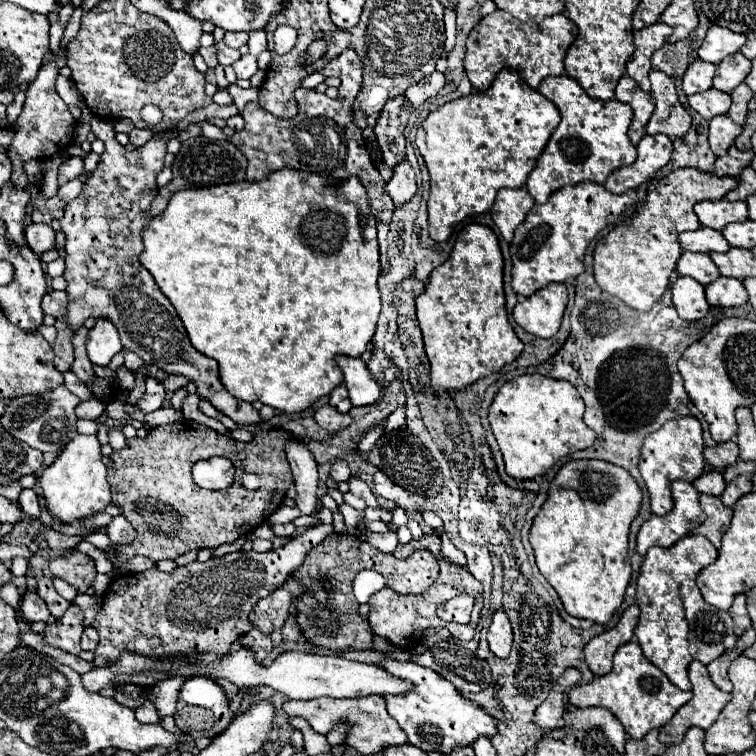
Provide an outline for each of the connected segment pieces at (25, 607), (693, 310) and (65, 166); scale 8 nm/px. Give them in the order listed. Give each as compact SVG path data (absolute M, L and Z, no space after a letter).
M26 592L26 594L22 596L22 604L20 604L20 608L22 608L22 614L24 614L28 620L32 620L32 622L34 622L34 620L48 622L48 618L50 618L48 608L46 608L44 600L42 600L38 594Z
M678 276L672 286L672 302L678 310L678 316L684 320L700 320L710 308L704 296L704 286L684 276Z
M72 156L72 158L68 158L68 160L66 160L66 162L62 162L62 166L60 166L58 184L62 186L62 184L66 184L68 180L72 180L72 178L80 176L80 174L82 174L82 170L84 170L84 160L82 160L80 156Z

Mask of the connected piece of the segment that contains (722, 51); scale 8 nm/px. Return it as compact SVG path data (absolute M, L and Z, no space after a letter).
M710 26L702 46L698 48L698 56L706 62L722 62L722 58L738 52L746 44L744 34L736 34L722 26Z

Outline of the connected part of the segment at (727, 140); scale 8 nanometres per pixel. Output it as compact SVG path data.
M716 116L710 120L710 148L716 152L716 156L724 156L740 134L742 128L728 116Z

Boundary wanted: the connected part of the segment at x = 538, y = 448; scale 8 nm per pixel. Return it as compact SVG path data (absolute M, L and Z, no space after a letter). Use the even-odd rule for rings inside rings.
M524 374L500 386L490 406L490 426L506 462L506 472L516 480L546 474L560 458L594 444L596 434L582 420L584 402L566 380L542 374Z

